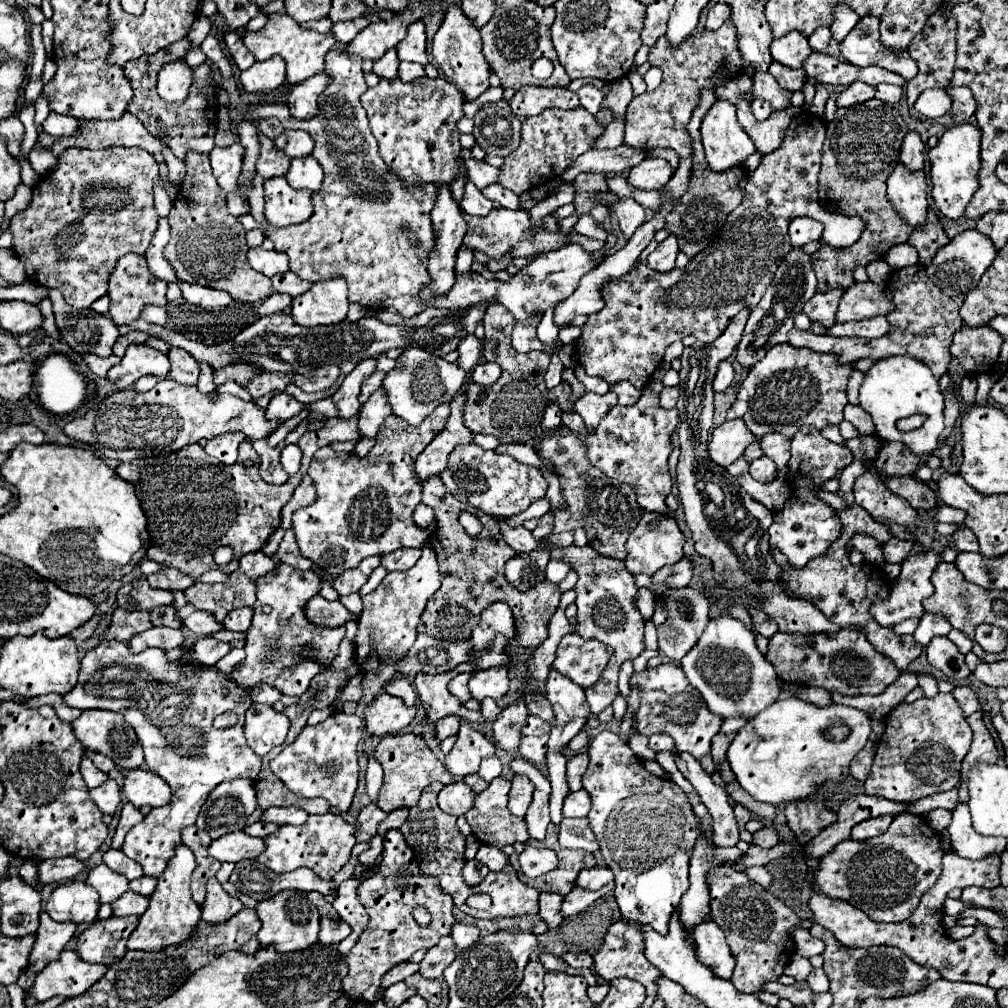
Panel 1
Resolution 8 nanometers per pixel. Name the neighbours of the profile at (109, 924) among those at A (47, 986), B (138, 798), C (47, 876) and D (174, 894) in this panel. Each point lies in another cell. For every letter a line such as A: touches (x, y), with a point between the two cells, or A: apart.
A: touches (88, 961)
B: apart
C: apart
D: touches (131, 933)

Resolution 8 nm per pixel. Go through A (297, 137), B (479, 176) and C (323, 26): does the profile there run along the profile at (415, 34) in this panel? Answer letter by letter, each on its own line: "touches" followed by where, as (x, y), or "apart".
A: apart
B: apart
C: apart

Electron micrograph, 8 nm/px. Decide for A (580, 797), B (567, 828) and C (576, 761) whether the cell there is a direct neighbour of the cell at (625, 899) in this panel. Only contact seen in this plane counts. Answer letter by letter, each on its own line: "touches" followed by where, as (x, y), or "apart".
A: touches (589, 799)
B: touches (593, 832)
C: touches (585, 768)

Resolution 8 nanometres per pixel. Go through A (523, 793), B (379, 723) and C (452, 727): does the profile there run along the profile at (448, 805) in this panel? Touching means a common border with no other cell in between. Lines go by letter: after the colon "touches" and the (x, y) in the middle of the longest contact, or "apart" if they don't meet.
A: apart
B: apart
C: apart

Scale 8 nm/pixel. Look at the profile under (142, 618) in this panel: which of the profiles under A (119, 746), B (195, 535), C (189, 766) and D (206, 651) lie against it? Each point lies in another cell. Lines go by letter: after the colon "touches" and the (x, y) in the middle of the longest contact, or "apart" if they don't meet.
A: apart
B: apart
C: touches (114, 639)
D: apart

